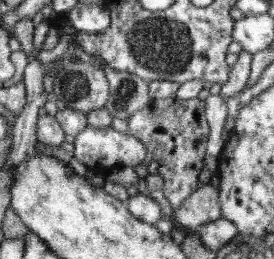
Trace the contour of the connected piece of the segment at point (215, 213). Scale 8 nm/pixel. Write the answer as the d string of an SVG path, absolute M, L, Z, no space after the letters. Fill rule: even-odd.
M211 183L199 187L174 211L174 218L186 229L197 231L208 222L221 217L219 188Z

